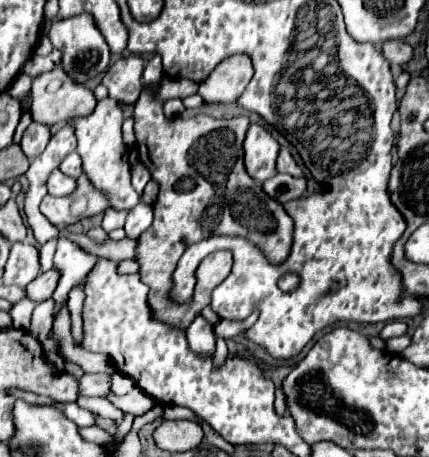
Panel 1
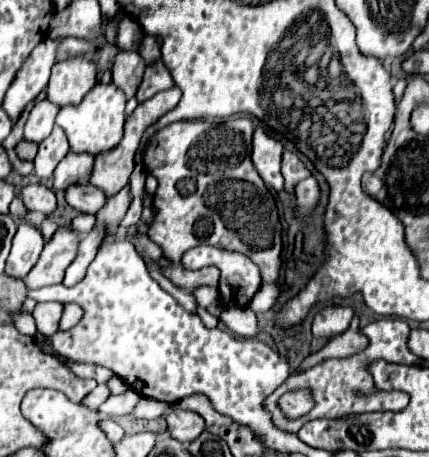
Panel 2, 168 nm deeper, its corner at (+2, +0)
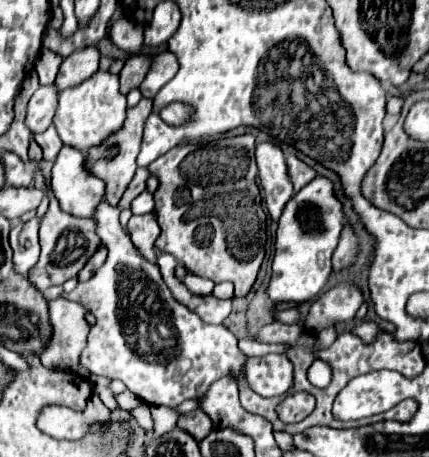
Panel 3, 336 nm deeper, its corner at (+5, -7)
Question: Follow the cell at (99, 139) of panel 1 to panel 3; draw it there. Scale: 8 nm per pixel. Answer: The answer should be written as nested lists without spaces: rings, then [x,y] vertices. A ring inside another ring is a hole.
[[[97,70],[91,78],[83,80],[81,84],[59,92],[57,114],[53,124],[63,144],[69,144],[85,152],[93,144],[101,144],[101,140],[105,140],[109,132],[121,128],[125,120],[125,108],[127,108],[125,96],[119,92],[119,74],[113,74],[109,70]]]

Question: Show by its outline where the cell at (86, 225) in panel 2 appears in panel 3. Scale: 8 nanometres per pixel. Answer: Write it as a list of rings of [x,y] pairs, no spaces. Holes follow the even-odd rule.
[[[63,146],[53,164],[51,188],[65,212],[79,218],[91,218],[103,200],[105,182],[89,174],[83,162],[83,152]]]

